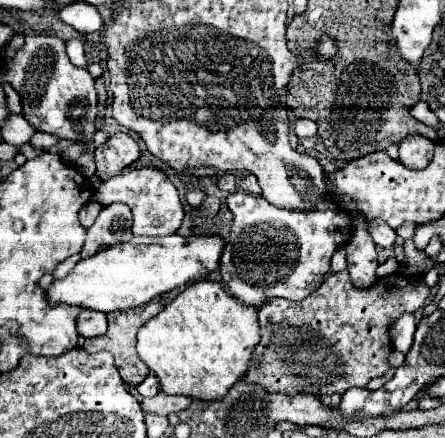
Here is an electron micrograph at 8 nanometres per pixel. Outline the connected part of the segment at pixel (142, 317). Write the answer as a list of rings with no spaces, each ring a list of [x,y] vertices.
[[[154,299],[154,301],[150,301],[150,303],[142,305],[142,307],[136,307],[136,309],[112,311],[112,313],[108,315],[108,331],[106,331],[106,335],[94,337],[94,339],[86,339],[84,351],[88,351],[88,353],[96,353],[96,351],[102,351],[102,349],[104,349],[104,351],[110,351],[110,353],[114,355],[116,367],[118,367],[124,383],[128,383],[128,385],[132,385],[132,387],[140,385],[142,379],[148,377],[150,369],[146,367],[146,363],[142,363],[142,359],[140,359],[138,353],[136,353],[136,333],[138,333],[140,325],[144,325],[144,323],[146,323],[150,317],[154,317],[160,309],[162,309],[162,303],[156,303],[156,299]]]

